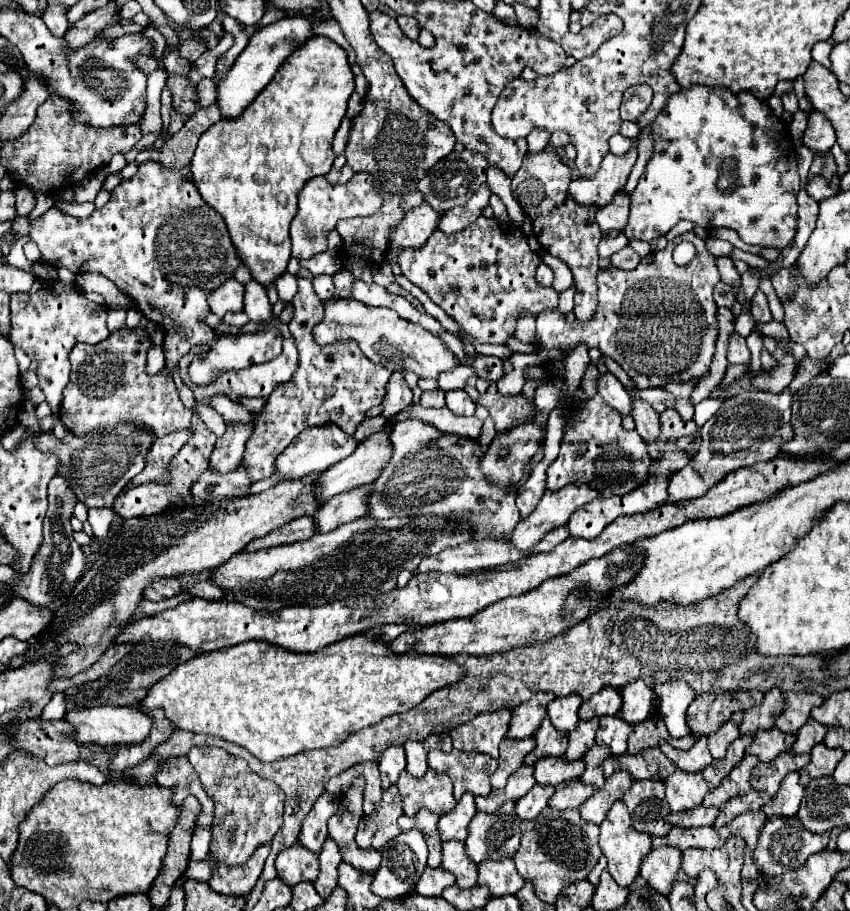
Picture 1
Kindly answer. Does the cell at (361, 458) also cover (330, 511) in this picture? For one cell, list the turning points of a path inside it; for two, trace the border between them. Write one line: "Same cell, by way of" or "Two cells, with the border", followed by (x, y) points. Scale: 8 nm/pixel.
Two cells, with the border (320, 505), (343, 492), (373, 483)

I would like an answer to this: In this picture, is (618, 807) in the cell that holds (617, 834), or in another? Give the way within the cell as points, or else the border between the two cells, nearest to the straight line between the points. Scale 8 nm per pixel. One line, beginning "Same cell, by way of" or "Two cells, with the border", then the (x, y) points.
Same cell, by way of (618, 821)

